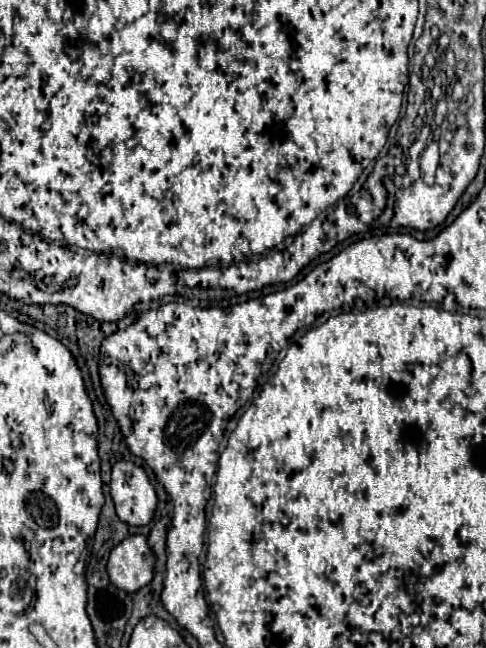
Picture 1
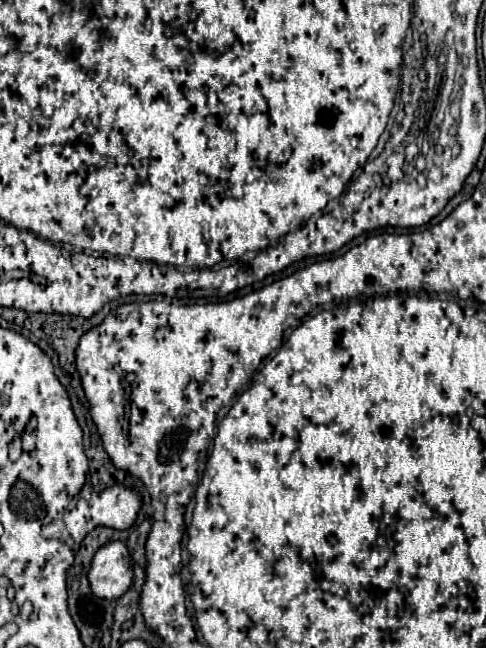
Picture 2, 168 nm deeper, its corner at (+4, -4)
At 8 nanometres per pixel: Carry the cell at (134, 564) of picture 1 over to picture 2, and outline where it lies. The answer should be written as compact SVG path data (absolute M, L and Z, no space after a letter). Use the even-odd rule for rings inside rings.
M108 542L102 546L88 574L92 592L106 600L118 600L128 592L134 580L134 564L124 542Z

